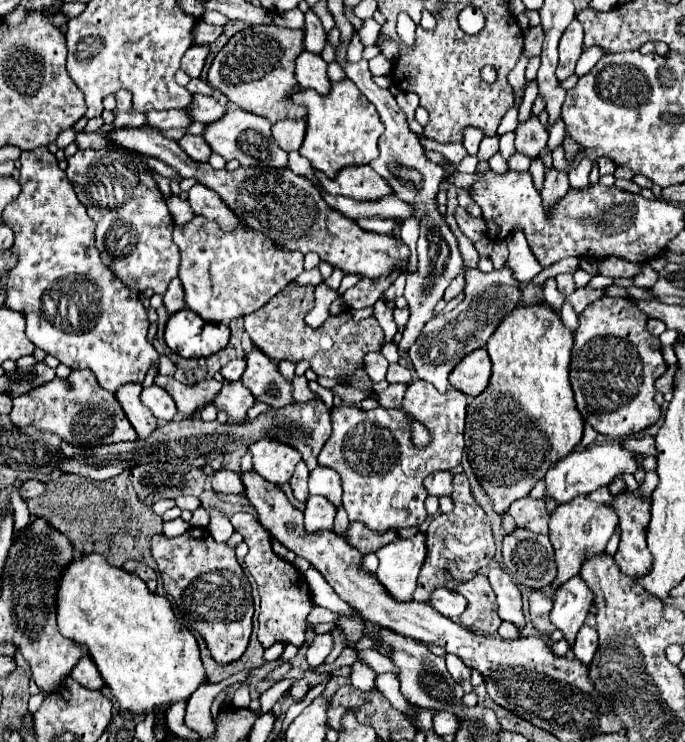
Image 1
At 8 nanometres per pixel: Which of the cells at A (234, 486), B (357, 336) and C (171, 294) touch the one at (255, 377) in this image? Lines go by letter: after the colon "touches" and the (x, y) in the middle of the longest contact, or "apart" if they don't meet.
A: apart
B: touches (265, 354)
C: apart

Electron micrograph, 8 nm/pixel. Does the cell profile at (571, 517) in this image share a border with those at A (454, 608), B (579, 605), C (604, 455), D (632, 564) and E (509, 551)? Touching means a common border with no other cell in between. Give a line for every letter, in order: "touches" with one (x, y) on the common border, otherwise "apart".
A: apart
B: touches (564, 583)
C: touches (573, 497)
D: touches (615, 513)
E: touches (554, 558)

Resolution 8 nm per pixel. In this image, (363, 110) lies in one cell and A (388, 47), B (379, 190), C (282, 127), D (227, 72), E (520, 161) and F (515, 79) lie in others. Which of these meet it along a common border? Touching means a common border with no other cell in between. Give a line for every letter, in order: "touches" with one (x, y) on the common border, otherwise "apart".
A: apart
B: touches (340, 171)
C: touches (304, 135)
D: touches (298, 103)
E: apart
F: apart

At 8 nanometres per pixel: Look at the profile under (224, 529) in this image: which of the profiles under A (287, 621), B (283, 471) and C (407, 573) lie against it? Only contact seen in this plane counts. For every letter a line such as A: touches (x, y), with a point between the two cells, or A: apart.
A: touches (231, 525)
B: apart
C: apart

